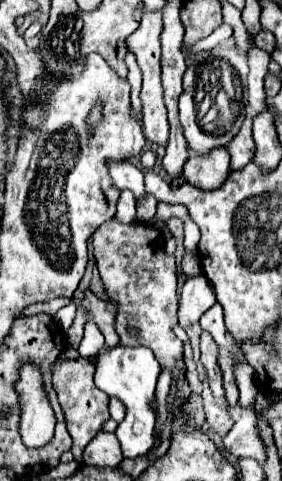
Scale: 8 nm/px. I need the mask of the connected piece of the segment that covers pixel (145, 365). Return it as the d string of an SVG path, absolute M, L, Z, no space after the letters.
M114 346L106 348L96 356L96 372L94 372L94 382L96 386L106 392L108 396L118 398L126 406L126 418L118 424L116 428L116 438L122 446L124 458L138 458L144 456L152 448L152 432L154 432L154 422L156 416L150 410L150 400L154 398L156 390L156 380L160 374L160 364L156 362L152 350L146 346Z

